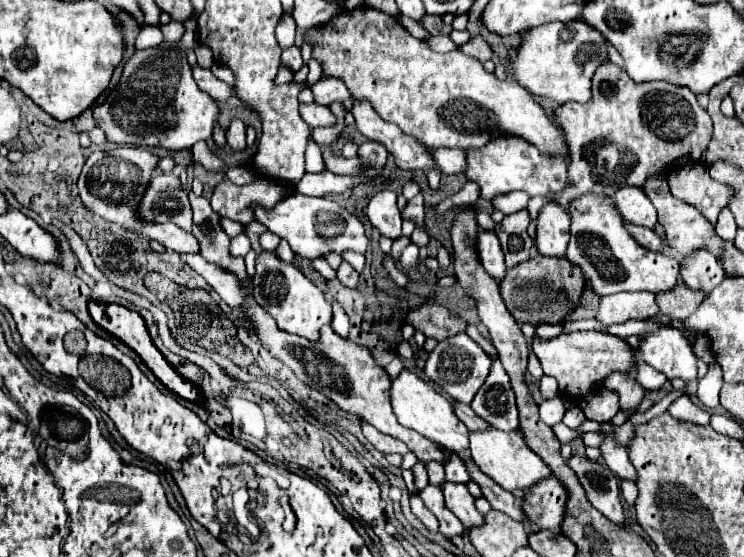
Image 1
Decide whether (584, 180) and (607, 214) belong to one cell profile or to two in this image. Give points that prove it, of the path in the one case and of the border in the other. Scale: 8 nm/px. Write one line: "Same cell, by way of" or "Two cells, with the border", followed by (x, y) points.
Two cells, with the border (567, 209), (572, 200), (587, 193), (612, 198)

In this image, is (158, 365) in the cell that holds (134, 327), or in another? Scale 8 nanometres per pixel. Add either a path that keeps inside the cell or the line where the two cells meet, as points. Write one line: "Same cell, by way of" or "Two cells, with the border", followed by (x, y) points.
Same cell, by way of (145, 348)

